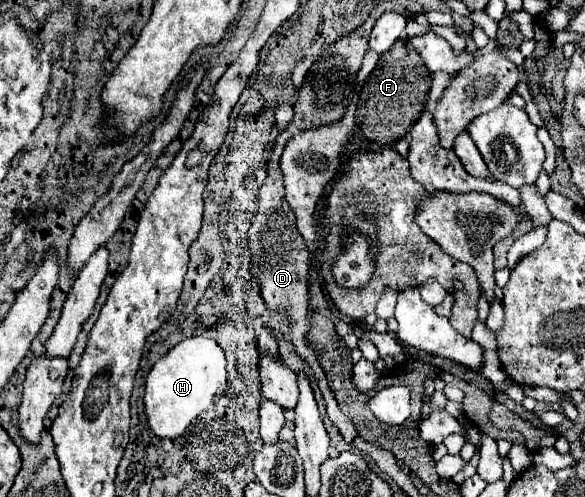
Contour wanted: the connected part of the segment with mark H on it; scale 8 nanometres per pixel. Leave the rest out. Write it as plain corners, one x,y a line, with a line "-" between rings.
192,336
164,354
146,378
146,418
152,432
160,438
180,436
197,418
214,404
214,392
226,390
226,358
216,340

